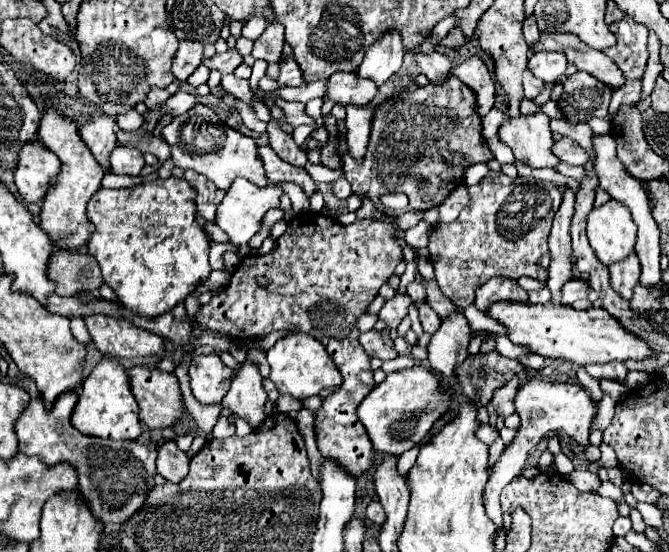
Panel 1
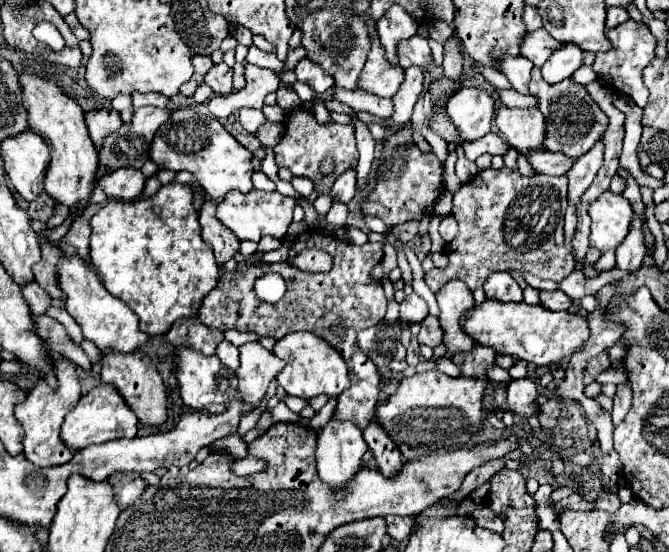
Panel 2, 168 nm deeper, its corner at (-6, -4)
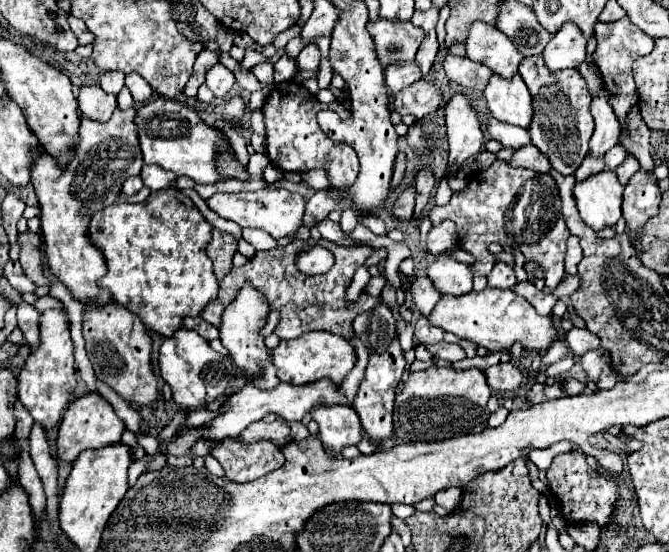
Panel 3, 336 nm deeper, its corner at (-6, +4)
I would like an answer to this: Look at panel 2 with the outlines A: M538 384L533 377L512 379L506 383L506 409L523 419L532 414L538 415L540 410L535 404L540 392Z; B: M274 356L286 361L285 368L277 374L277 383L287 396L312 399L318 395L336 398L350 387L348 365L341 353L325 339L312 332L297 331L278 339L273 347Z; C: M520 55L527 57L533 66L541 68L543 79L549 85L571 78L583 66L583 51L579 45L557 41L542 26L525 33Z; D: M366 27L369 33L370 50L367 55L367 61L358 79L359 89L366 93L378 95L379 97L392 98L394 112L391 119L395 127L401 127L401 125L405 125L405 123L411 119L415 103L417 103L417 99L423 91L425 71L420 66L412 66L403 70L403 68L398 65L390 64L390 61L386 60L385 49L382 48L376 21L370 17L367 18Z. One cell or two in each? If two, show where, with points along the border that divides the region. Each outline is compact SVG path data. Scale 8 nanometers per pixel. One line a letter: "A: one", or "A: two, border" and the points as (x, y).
A: one
B: one
C: two, border (563, 43), (543, 62), (541, 67)
D: two, border (404, 70), (404, 79), (392, 98)

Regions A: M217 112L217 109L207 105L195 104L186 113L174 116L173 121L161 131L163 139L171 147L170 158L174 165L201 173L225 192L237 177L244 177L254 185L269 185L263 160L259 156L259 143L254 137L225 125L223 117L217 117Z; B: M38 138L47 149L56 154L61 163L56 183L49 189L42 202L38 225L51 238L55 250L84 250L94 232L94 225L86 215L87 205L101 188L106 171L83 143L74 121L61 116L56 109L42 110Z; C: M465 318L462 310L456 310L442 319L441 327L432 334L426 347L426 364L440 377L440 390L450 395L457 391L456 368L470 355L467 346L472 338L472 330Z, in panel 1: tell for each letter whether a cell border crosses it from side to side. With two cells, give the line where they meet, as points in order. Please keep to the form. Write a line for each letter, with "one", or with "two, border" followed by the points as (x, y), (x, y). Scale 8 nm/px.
A: one
B: one
C: one

